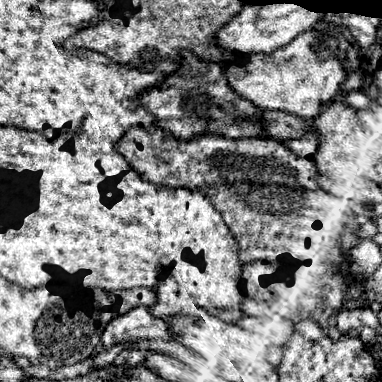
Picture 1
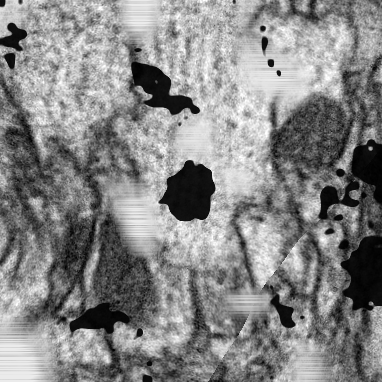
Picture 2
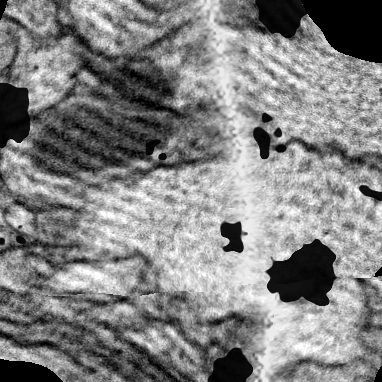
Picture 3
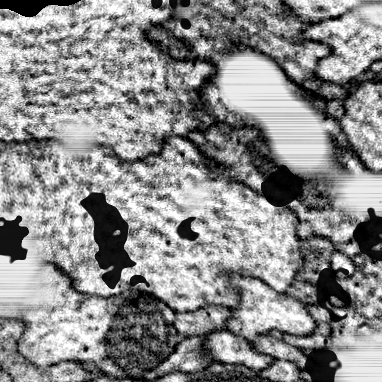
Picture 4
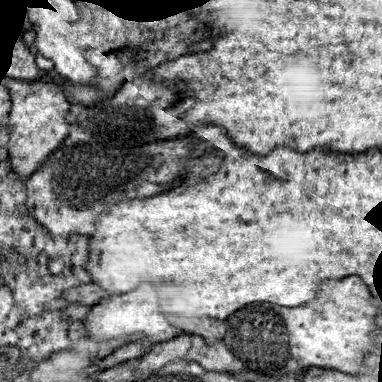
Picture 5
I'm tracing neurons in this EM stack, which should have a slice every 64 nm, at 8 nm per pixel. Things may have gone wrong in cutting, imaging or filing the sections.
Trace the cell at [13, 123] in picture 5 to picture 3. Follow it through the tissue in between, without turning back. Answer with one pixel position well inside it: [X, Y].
[44, 72]

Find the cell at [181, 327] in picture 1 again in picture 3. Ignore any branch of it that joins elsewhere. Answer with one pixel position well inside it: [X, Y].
[114, 315]

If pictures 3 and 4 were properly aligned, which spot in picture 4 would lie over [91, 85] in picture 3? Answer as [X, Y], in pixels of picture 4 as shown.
[322, 112]

